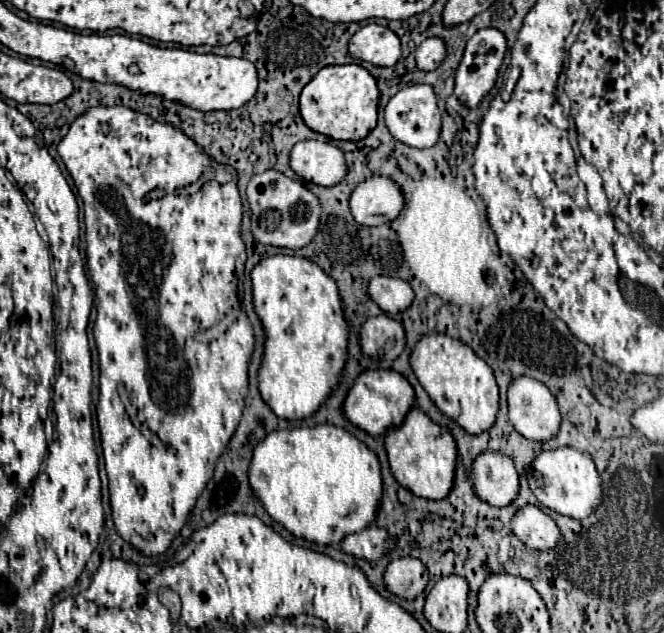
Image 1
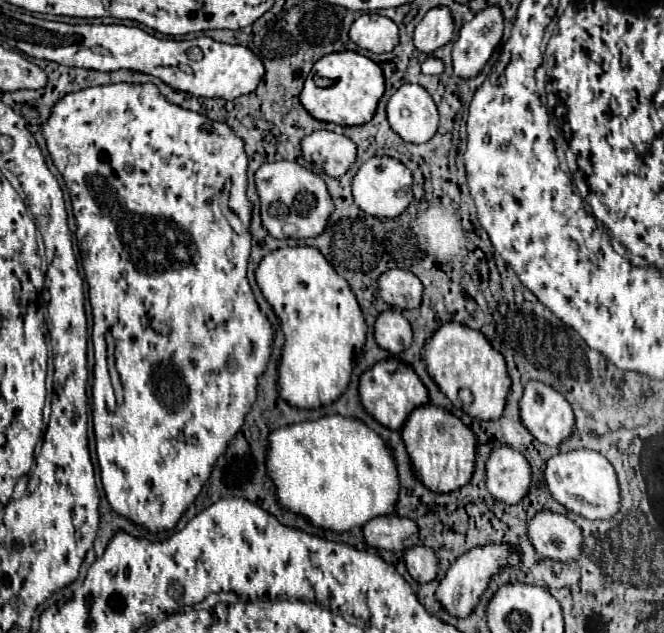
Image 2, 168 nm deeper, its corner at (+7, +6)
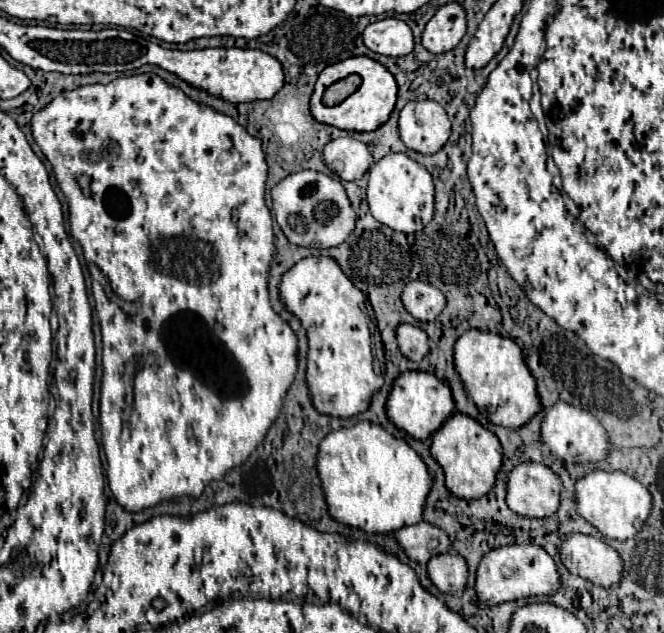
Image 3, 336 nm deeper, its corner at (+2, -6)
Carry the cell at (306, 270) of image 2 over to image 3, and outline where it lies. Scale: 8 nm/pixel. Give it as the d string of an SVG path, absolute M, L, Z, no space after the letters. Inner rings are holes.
M310 256L294 264L280 280L280 302L292 312L308 338L308 362L306 362L306 386L310 400L318 412L352 418L364 412L374 392L384 384L384 370L374 370L374 360L384 362L382 342L378 328L366 326L366 316L374 322L372 306L368 298L342 274L340 266L330 256ZM364 306L368 314L364 314ZM374 338L374 356L372 356Z

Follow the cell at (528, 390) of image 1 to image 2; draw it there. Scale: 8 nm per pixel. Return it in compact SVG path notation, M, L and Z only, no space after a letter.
M529 382L521 398L521 420L543 444L555 448L575 434L575 414L563 394L543 382Z

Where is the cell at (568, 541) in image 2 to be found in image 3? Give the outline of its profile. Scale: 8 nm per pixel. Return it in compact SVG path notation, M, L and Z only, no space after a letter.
M586 534L564 536L558 544L558 556L572 574L590 580L596 586L610 588L620 582L620 556L600 538Z

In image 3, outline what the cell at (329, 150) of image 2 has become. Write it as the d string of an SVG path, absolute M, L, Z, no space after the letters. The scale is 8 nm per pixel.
M336 138L324 146L324 164L332 168L340 180L358 180L372 166L372 154L366 144L354 138Z

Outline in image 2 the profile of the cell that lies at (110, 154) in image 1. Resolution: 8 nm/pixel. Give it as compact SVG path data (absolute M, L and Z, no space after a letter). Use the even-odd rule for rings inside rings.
M119 82L119 84L91 86L91 88L83 88L83 90L79 90L79 92L69 92L69 94L65 94L63 98L59 98L59 100L53 104L49 118L47 118L47 120L43 122L43 126L41 126L41 132L43 132L43 136L45 136L47 150L49 150L51 158L53 158L53 164L57 166L57 170L61 172L61 176L63 176L63 180L65 180L65 186L69 188L71 204L73 204L73 214L75 214L75 220L77 220L77 234L75 234L75 236L79 238L79 242L83 244L83 250L85 250L85 254L83 254L83 270L85 270L85 278L87 278L87 284L89 286L88 297L93 315L91 339L95 357L94 379L92 383L92 421L93 428L95 428L96 453L99 468L101 468L101 481L103 488L105 488L105 496L107 496L107 500L109 500L109 504L113 506L115 512L119 512L119 514L131 518L133 522L145 526L147 530L151 530L151 532L169 530L169 528L173 528L173 526L179 522L181 514L183 514L183 512L187 510L187 506L197 498L197 494L201 492L203 484L209 480L209 474L211 474L213 464L217 462L219 456L225 454L225 448L229 446L229 442L235 438L235 434L237 434L239 428L243 426L245 416L247 416L247 412L251 410L251 406L253 406L253 402L255 402L255 398L257 398L259 378L263 376L263 372L265 372L265 368L267 368L267 362L269 362L269 356L271 356L271 352L273 352L273 326L271 326L269 318L265 316L265 312L259 308L259 304L257 304L257 300L255 300L255 296L253 296L253 290L251 290L251 286L249 286L249 280L247 280L247 262L249 262L249 254L251 254L251 232L249 232L249 224L251 224L251 208L253 208L253 204L251 204L249 198L247 198L247 166L249 166L249 158L247 158L247 154L245 154L245 142L233 132L231 126L227 126L227 124L223 124L223 122L213 122L213 120L209 120L209 118L207 118L205 114L201 114L201 112L191 112L191 110L185 110L185 108L181 108L181 106L177 106L177 104L167 102L165 96L159 92L159 88L157 88L153 82L147 82L147 84ZM207 126L209 126L211 130L205 130ZM227 182L229 182L229 188L227 188ZM225 214L237 216L239 224L237 224L237 220L231 222L229 216L225 216ZM235 224L237 224L237 226L235 226ZM137 300L139 300L139 304L137 304ZM145 300L147 300L147 302L145 302ZM143 310L145 310L145 312L143 312ZM145 314L151 316L151 322L147 322L147 326L153 326L153 328L145 328L145 322L143 322ZM109 334L111 334L113 340L115 340L115 364L117 364L117 372L121 374L121 382L123 382L123 386L125 386L123 404L117 404L115 394L113 394L113 386L111 386L111 378L109 378L109 364L107 364L107 336L109 336Z

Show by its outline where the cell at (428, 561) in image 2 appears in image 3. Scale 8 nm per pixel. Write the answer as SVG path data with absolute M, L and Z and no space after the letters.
M454 550L430 558L426 570L432 584L444 594L454 594L458 590L464 590L468 580L466 560Z

